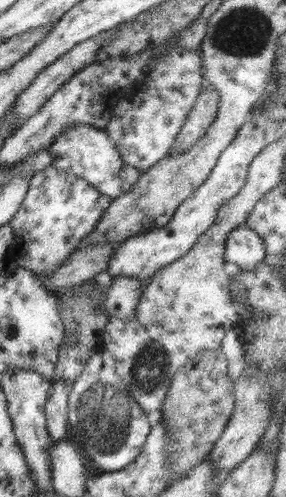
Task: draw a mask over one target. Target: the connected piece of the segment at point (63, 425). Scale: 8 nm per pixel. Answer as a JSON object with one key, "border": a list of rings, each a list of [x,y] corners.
{"border":[[[63,377],[51,381],[49,399],[45,405],[46,426],[50,440],[57,441],[57,439],[68,438],[68,396],[73,382]]]}

